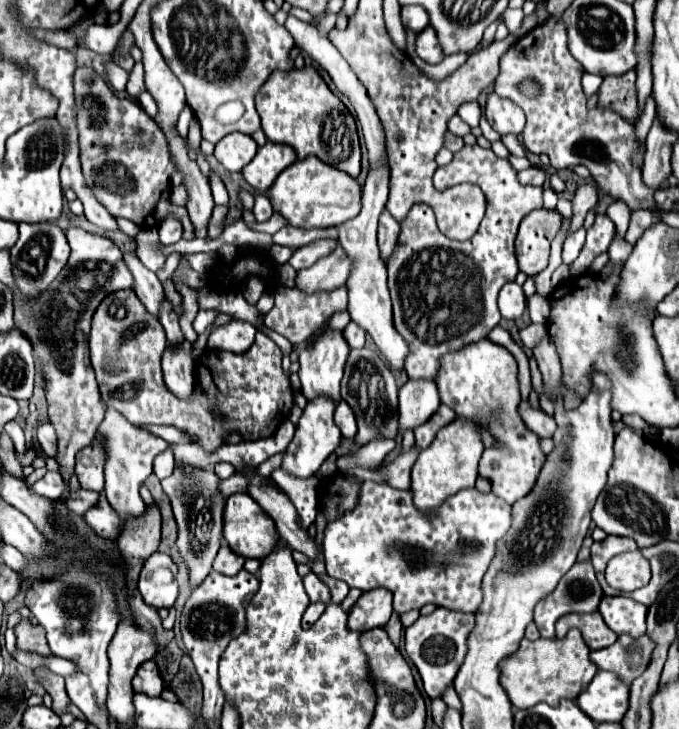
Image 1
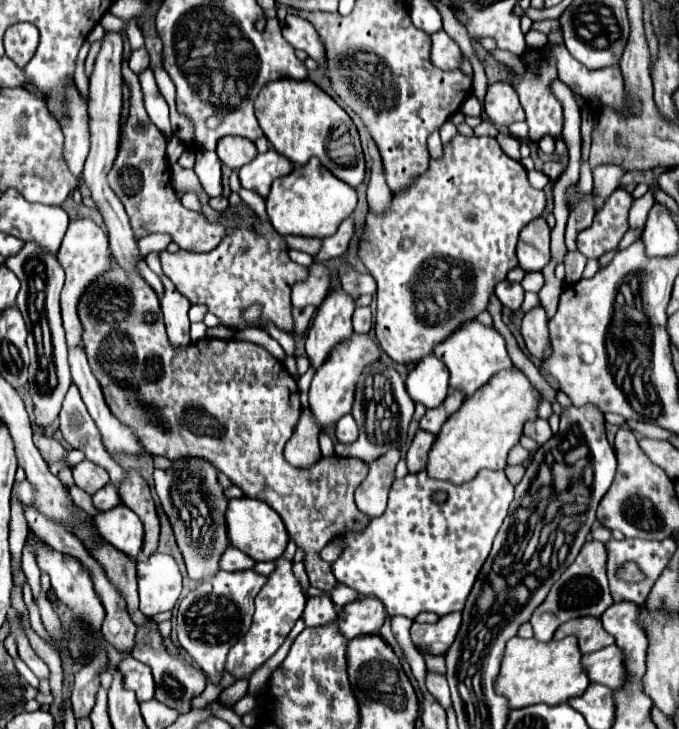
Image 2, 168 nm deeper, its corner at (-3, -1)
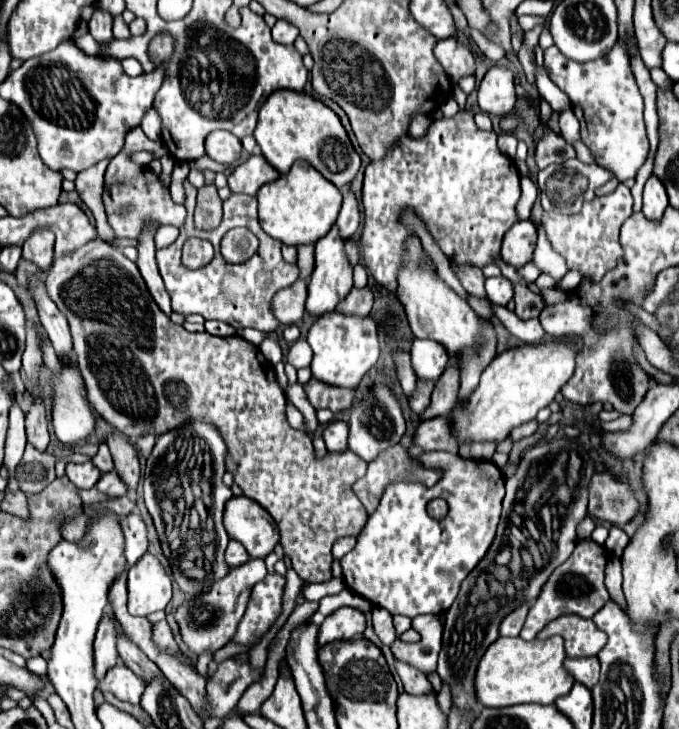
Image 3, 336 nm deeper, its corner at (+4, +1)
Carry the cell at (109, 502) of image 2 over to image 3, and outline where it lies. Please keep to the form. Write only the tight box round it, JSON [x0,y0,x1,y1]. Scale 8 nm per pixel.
[96,470,128,496]

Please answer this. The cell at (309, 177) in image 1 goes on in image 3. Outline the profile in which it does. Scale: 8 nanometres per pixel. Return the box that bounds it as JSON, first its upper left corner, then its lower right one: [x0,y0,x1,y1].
[258,162,342,244]

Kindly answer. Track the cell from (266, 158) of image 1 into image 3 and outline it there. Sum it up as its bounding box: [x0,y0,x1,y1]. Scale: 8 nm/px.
[228,154,280,196]

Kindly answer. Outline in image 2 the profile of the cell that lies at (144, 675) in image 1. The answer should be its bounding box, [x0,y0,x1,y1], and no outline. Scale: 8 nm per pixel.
[119,656,155,700]

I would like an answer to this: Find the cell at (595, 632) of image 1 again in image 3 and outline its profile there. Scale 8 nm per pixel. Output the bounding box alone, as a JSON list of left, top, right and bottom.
[538,616,606,658]

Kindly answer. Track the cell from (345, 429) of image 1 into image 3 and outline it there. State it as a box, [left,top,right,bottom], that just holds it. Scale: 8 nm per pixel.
[322,420,348,454]

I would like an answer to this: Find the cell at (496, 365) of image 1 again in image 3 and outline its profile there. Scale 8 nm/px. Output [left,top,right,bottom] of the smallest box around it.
[396,236,482,364]

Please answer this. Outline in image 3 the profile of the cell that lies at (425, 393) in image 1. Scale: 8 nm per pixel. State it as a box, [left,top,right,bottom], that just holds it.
[410,338,450,380]

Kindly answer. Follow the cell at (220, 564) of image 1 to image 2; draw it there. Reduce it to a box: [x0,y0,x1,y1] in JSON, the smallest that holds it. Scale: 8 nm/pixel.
[219,546,255,572]

